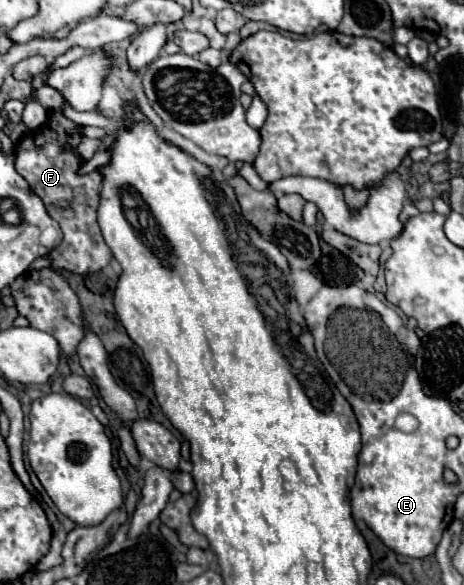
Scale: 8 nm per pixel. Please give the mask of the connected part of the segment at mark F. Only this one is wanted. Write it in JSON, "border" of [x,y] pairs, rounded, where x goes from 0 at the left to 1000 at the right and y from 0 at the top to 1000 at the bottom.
{"border":[[[112,186],[103,193],[103,207],[91,221],[69,224],[56,238],[43,238],[34,248],[34,292],[56,306],[65,323],[91,340],[103,368],[125,378],[138,409],[134,415],[103,432],[108,460],[116,463],[151,463],[164,470],[211,467],[237,450],[237,422],[224,415],[216,388],[207,381],[207,357],[216,344],[220,296],[203,289],[185,299],[172,299],[177,268],[159,258],[159,251],[177,241],[172,217],[155,210],[134,186]]]}

